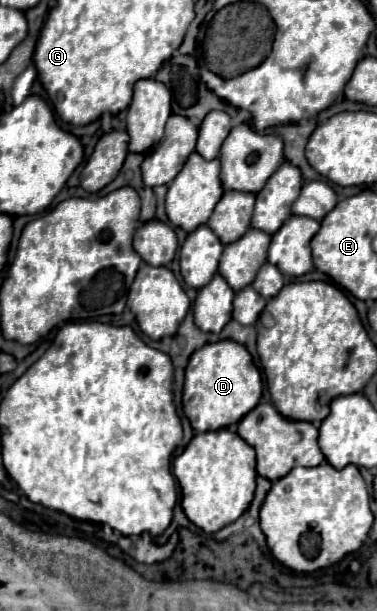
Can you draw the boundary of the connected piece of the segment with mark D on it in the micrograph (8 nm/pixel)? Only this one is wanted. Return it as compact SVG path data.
M221 339L217 343L207 343L197 349L185 369L185 387L183 387L183 413L191 421L191 427L199 433L225 429L233 423L239 423L261 397L261 373L253 365L249 351L231 339Z

